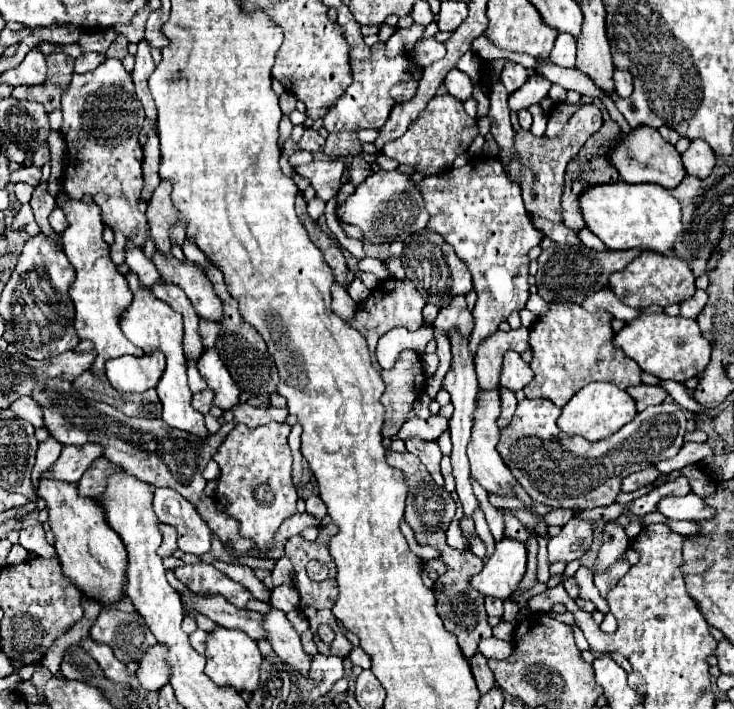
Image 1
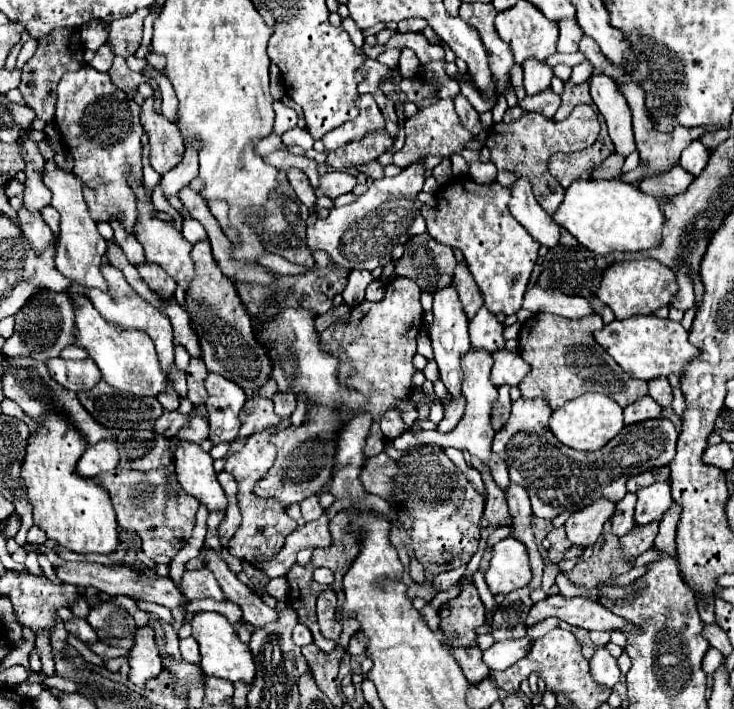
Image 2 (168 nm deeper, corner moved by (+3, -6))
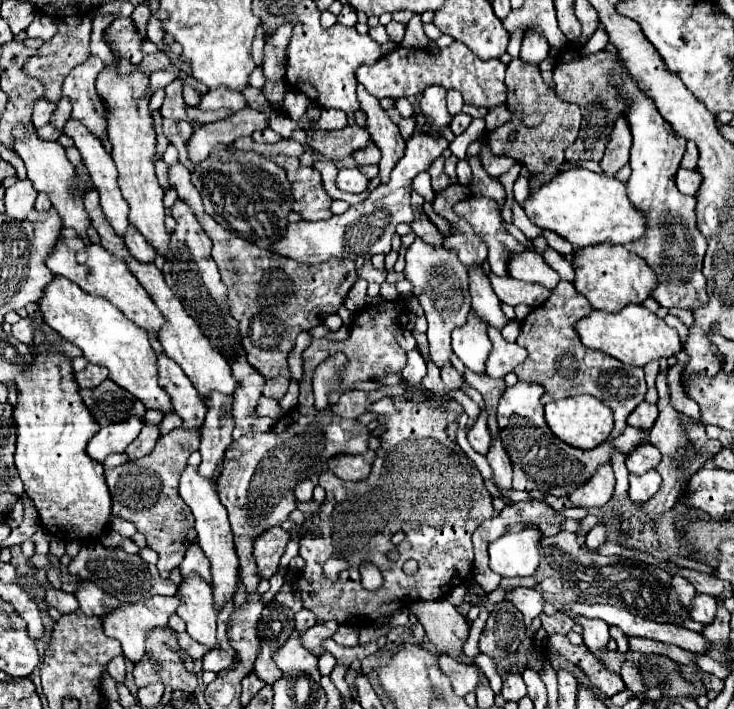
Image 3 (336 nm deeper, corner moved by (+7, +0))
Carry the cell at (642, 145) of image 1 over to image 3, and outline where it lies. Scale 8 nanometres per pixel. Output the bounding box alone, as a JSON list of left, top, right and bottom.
[677,169,701,195]

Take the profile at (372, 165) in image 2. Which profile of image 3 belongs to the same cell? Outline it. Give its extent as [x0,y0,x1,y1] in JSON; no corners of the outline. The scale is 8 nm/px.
[353,143,381,165]

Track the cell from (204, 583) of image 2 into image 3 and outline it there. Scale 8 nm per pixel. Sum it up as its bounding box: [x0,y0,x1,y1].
[179,543,213,585]

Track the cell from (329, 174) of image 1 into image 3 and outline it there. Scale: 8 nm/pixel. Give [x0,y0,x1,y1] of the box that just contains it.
[335,169,367,193]

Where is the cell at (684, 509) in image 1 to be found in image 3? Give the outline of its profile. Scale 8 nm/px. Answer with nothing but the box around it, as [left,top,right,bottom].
[629,471,661,503]

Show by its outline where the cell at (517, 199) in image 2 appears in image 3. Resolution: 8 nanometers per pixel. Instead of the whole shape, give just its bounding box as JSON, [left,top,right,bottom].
[479,145,515,179]

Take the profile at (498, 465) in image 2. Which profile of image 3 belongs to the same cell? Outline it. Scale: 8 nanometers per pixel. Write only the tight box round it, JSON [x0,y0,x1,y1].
[465,371,505,441]

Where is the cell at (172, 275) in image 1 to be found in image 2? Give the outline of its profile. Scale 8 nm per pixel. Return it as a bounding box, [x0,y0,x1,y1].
[127,171,193,289]

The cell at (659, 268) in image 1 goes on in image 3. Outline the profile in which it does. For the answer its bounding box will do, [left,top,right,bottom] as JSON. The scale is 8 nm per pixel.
[573,243,659,313]

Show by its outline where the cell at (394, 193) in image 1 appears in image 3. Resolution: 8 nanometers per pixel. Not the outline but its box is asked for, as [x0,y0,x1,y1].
[271,131,449,261]

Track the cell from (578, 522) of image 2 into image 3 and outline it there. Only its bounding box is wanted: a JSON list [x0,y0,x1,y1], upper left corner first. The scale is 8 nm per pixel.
[569,465,615,511]

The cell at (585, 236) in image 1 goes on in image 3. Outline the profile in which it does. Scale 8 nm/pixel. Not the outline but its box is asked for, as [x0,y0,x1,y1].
[543,229,573,255]

